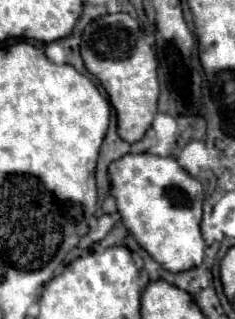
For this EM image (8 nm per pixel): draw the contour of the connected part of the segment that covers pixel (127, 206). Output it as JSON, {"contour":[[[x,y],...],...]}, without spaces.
{"contour":[[[125,154],[111,162],[109,180],[123,226],[161,268],[183,272],[203,262],[205,242],[199,228],[203,188],[201,182],[185,172],[175,158]]]}

